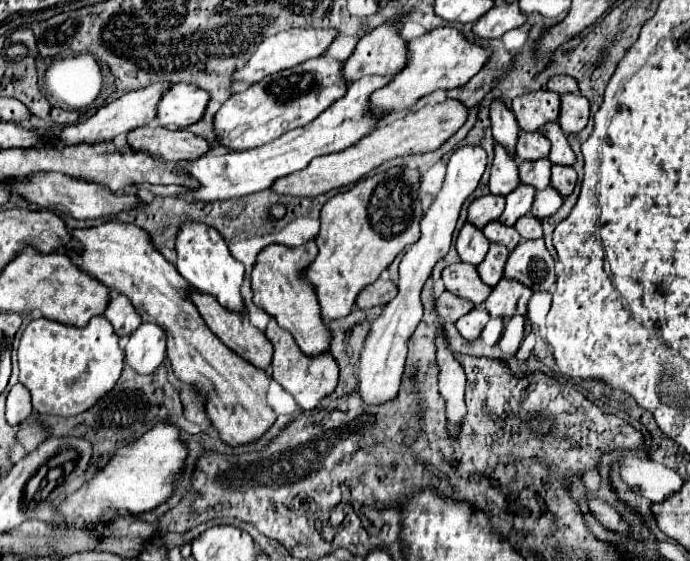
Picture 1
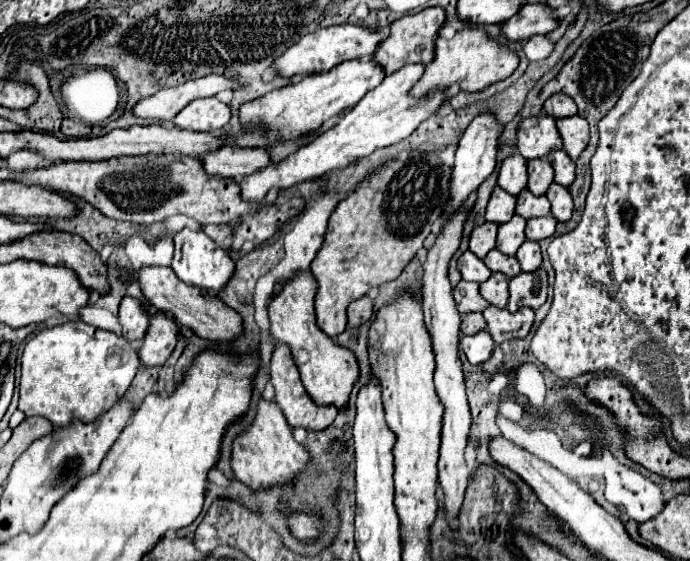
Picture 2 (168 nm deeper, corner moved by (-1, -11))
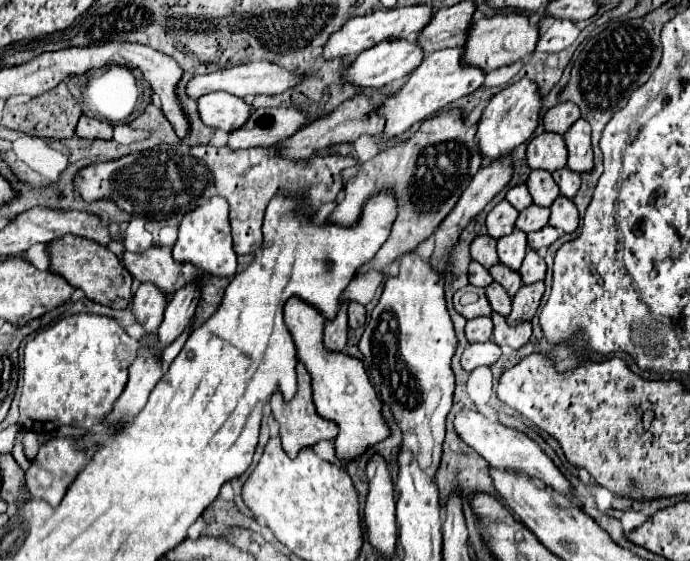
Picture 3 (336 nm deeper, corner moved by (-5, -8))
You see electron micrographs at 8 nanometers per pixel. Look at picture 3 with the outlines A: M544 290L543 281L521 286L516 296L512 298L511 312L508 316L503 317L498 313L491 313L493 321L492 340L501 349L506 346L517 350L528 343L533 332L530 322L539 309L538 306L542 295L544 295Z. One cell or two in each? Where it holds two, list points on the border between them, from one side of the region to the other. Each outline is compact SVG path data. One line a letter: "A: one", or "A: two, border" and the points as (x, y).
A: two, border (506, 317), (505, 320), (509, 324), (517, 324), (523, 321), (529, 322)

